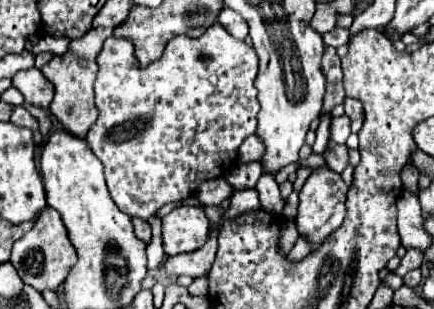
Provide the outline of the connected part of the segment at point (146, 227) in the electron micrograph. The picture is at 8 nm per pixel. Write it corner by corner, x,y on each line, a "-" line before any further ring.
132,218
132,224
134,224
134,230
136,230
136,236
148,244
150,242
150,236
152,236
150,224
148,222
142,222
140,218

